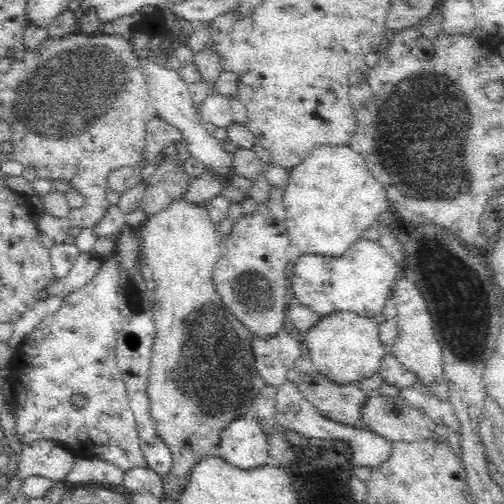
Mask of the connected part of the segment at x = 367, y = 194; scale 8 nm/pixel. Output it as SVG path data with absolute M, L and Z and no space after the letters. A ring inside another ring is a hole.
M319 144L311 148L308 156L289 169L289 181L282 189L282 207L286 219L287 239L300 249L301 255L320 254L330 257L346 252L352 242L386 210L392 209L387 192L368 172L366 160L349 145Z

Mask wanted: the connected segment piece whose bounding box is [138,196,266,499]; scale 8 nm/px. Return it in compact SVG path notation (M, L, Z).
M180 196L172 198L172 202L147 216L142 222L144 226L138 239L140 257L152 273L150 286L155 293L152 303L156 338L151 349L147 395L156 428L168 443L174 460L172 474L161 480L165 485L165 493L173 494L178 499L182 492L181 486L191 473L193 465L197 465L205 453L216 449L220 432L229 422L253 411L252 402L266 384L255 370L255 358L250 347L253 333L232 314L216 292L214 271L222 256L221 241L205 203L192 202L185 196Z

